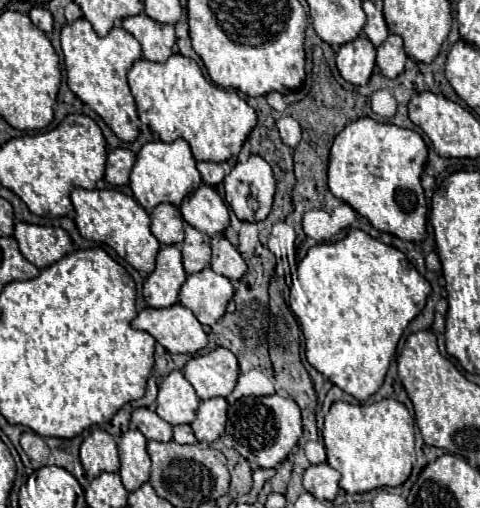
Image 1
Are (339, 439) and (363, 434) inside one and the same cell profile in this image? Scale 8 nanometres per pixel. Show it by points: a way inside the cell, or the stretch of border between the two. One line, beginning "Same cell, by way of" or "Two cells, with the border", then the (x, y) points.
Same cell, by way of (353, 442)

